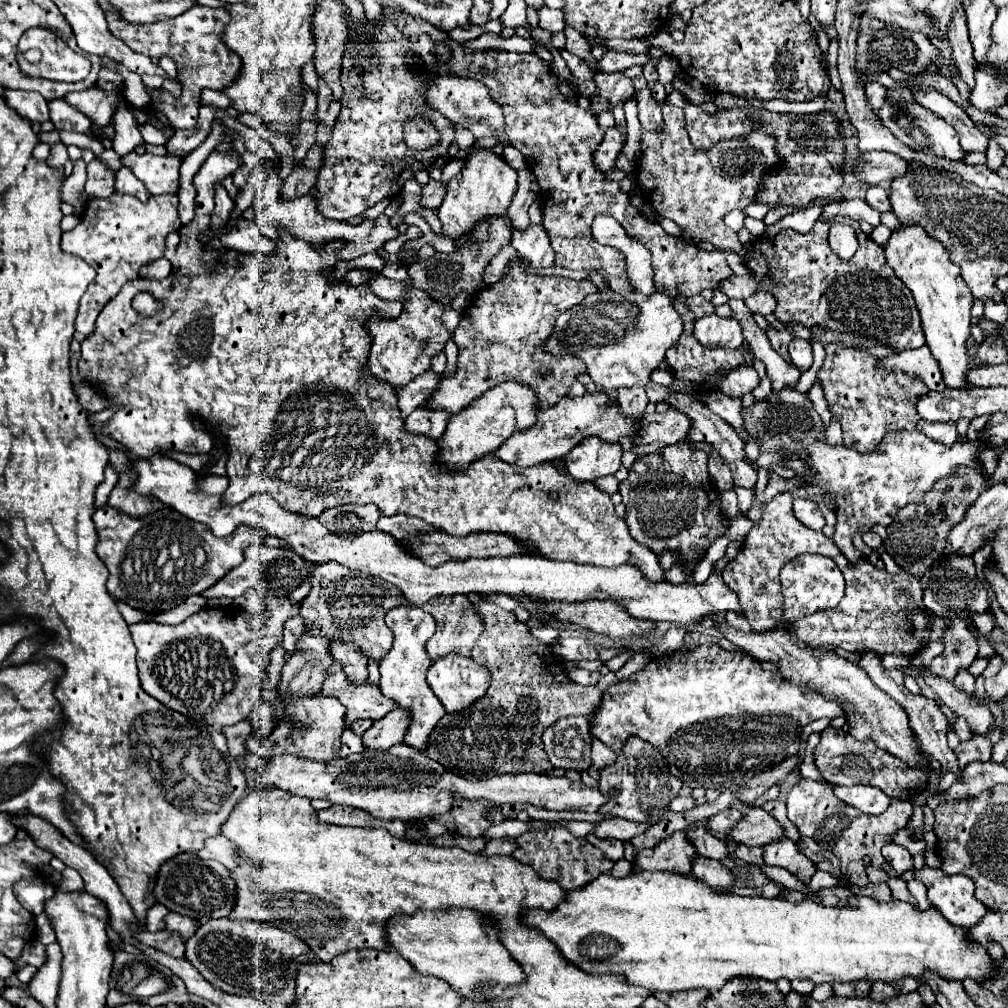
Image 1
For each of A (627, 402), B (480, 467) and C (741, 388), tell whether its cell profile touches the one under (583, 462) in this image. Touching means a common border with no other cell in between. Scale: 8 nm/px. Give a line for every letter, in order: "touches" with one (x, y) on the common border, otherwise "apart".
A: apart
B: touches (577, 479)
C: apart

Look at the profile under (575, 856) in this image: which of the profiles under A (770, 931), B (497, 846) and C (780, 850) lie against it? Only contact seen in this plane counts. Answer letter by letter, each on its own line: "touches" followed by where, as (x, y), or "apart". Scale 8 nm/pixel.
A: touches (589, 883)
B: touches (516, 846)
C: apart

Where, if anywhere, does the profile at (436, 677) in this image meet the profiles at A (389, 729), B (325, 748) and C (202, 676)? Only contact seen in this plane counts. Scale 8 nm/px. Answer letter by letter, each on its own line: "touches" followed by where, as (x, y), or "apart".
A: apart
B: apart
C: apart

